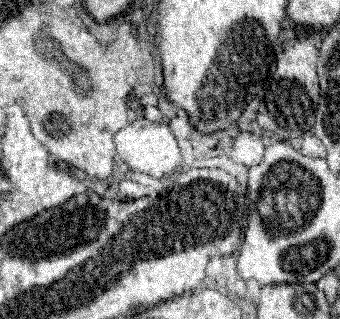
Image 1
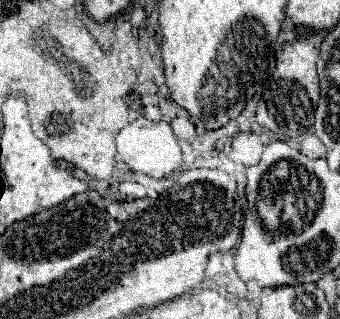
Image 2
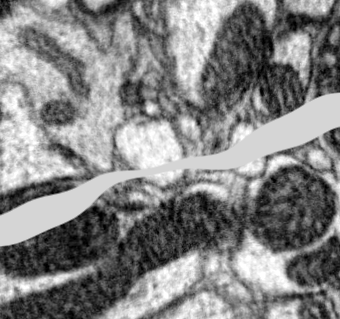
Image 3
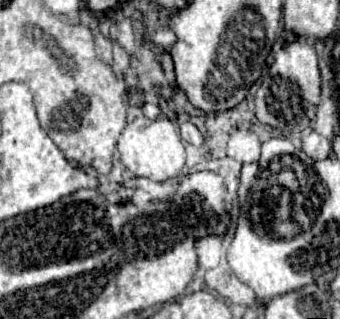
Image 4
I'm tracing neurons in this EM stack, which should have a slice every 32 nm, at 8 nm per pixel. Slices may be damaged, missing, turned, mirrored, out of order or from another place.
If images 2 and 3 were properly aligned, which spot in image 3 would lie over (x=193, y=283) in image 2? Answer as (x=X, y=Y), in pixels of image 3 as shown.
(x=193, y=284)

